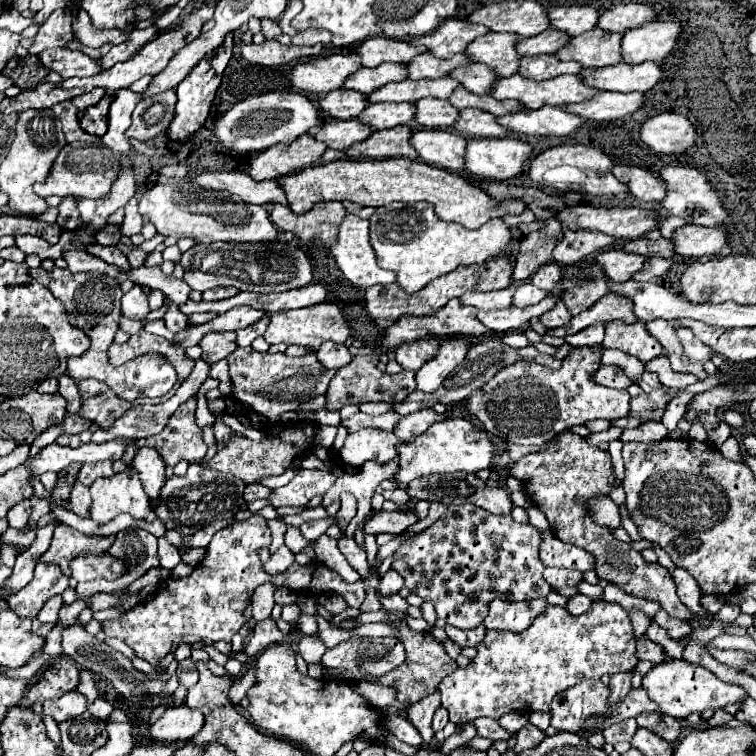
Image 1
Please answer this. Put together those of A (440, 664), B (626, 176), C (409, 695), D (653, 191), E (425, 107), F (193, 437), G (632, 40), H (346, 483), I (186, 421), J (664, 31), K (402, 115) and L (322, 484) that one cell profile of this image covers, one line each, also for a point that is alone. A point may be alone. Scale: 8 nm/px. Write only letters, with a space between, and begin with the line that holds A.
A C
B D
E
F I
G J
H
K
L

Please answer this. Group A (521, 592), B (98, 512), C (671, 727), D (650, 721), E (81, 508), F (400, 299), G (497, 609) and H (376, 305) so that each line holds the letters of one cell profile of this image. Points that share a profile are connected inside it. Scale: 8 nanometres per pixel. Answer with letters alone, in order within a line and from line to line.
A
B
C D
E
F H
G

